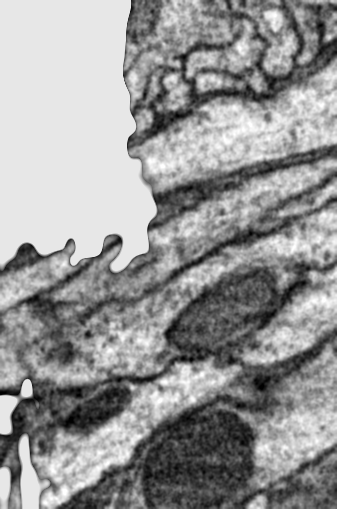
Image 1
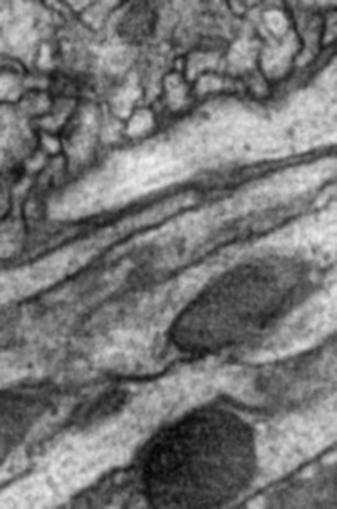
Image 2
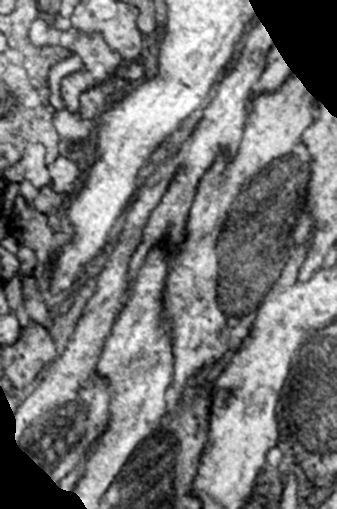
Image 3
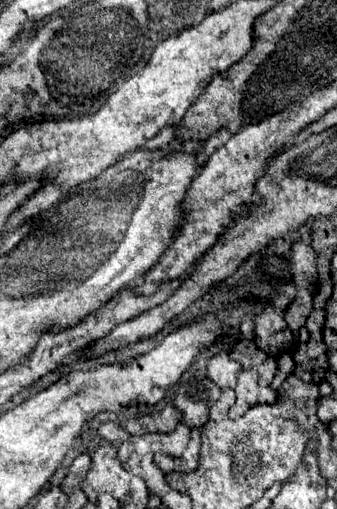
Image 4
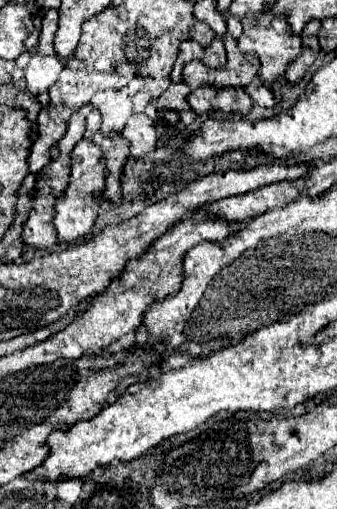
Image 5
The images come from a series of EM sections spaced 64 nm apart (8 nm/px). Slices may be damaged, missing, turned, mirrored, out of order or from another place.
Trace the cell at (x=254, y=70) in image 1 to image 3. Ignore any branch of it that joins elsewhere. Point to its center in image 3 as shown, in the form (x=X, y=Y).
(x=129, y=70)

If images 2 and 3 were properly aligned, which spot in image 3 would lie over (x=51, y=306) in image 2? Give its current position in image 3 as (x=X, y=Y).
(x=112, y=369)

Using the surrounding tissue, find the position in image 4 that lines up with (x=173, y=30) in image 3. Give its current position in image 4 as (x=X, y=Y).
(x=59, y=450)

